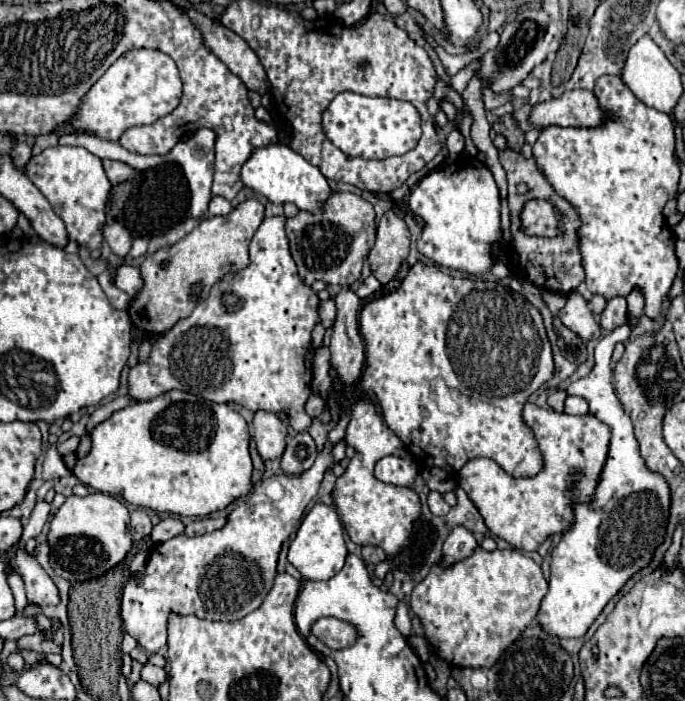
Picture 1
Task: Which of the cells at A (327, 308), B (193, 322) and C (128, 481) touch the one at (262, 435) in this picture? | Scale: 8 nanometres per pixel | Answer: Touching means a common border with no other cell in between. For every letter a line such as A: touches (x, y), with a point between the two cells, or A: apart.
A: apart
B: touches (266, 410)
C: touches (251, 430)

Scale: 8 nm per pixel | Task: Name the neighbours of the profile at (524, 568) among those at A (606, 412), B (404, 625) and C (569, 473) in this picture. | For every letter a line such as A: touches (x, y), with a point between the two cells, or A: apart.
A: touches (541, 601)
B: touches (409, 607)
C: touches (517, 549)

